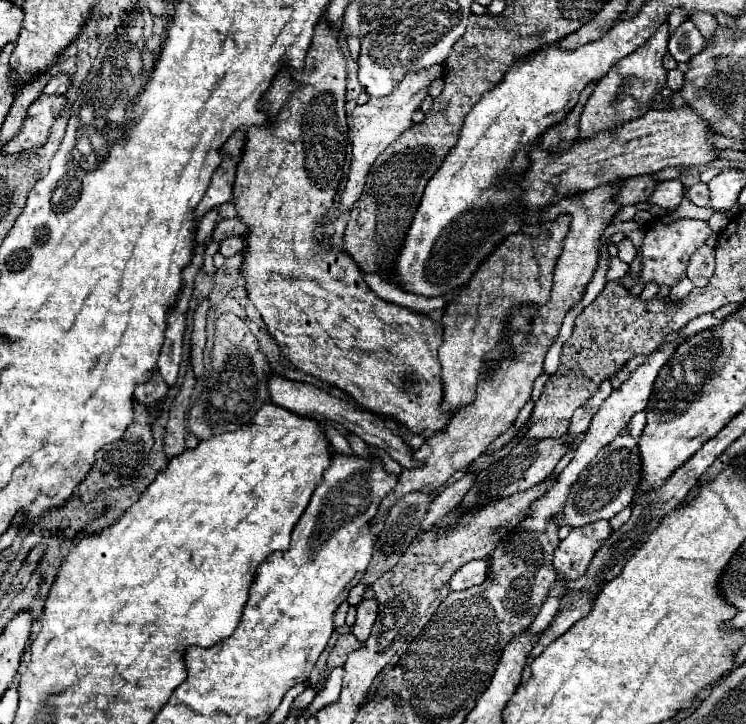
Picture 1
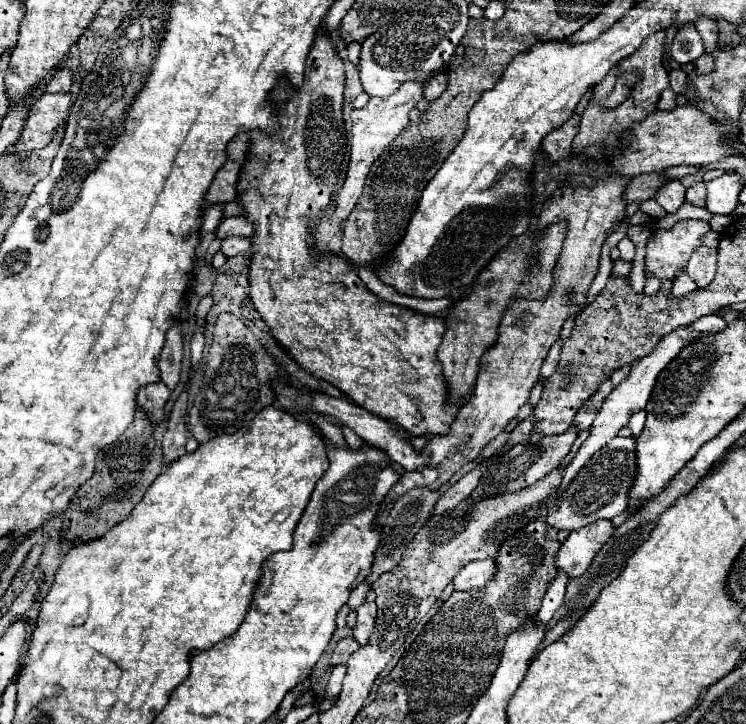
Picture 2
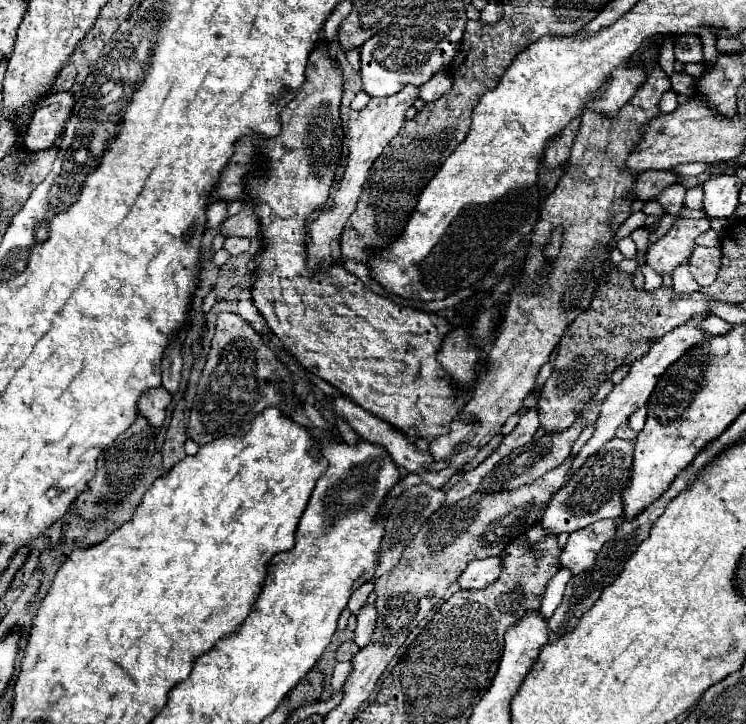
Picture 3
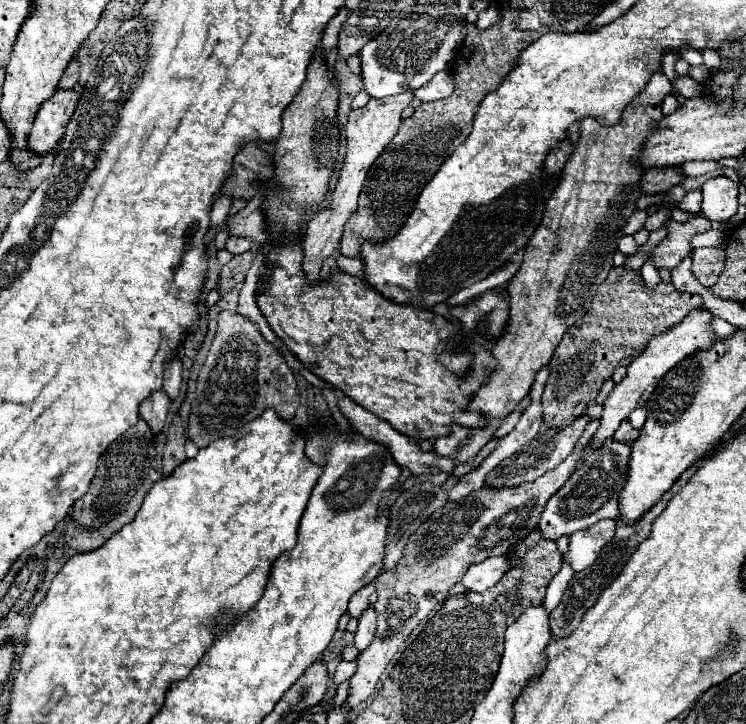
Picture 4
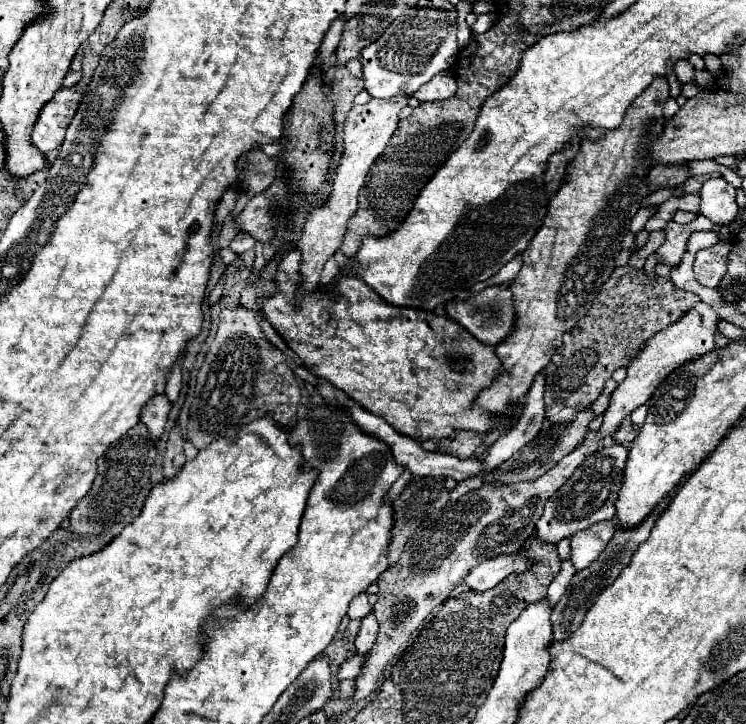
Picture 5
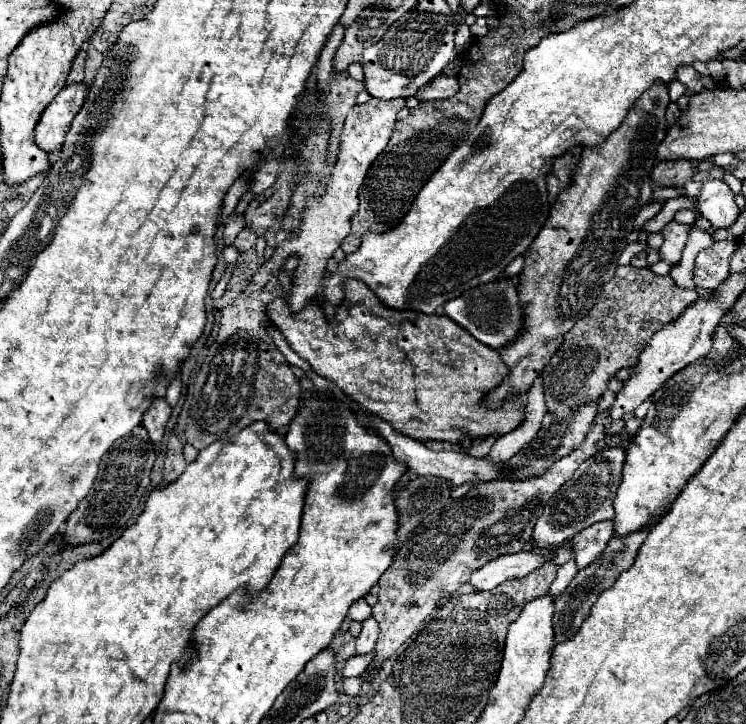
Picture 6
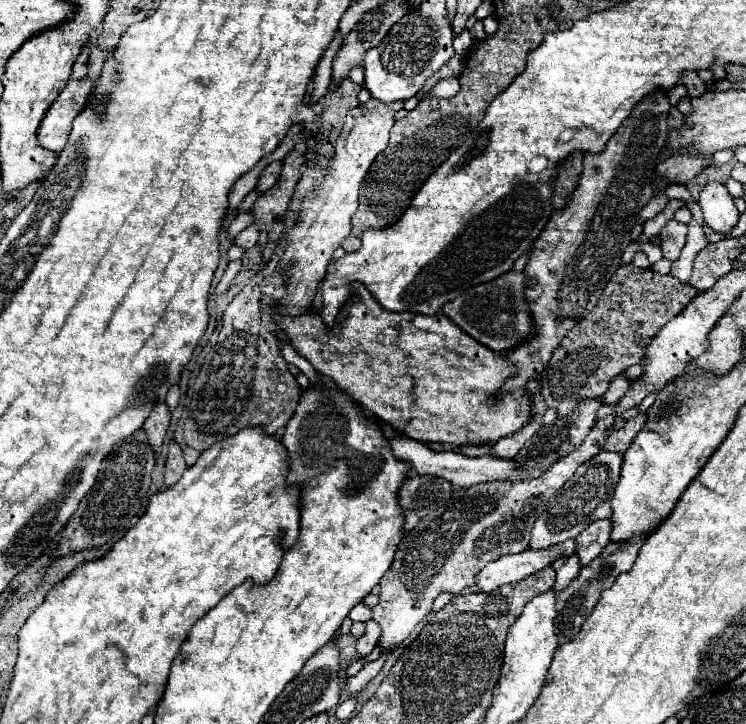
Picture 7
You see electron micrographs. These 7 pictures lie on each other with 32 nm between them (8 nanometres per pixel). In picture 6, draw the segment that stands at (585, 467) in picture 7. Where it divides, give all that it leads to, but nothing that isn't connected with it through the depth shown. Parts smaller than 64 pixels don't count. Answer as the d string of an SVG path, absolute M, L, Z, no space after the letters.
M620 446L604 448L590 456L584 464L578 466L574 476L564 482L564 486L548 500L544 514L538 518L532 540L536 546L558 546L564 540L570 540L580 530L592 526L594 522L614 518L614 496L622 482L622 468L626 460L626 450Z

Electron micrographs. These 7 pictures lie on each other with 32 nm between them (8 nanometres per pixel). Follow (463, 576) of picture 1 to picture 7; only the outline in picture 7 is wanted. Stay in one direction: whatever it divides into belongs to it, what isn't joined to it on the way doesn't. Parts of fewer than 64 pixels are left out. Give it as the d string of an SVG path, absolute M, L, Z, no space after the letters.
M566 540L554 548L548 550L524 550L520 554L510 554L510 556L502 556L494 562L488 562L476 576L474 576L474 584L476 588L480 588L482 592L490 592L502 584L508 582L518 582L534 572L538 572L540 568L552 564L560 554L568 554L572 556L576 550L576 542L574 540Z

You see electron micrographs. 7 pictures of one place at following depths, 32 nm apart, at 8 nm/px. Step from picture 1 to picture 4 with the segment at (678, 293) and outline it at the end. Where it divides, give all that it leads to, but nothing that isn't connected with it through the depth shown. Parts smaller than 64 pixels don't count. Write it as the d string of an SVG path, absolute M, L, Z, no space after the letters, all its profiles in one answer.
M692 254L686 260L682 260L682 264L678 264L678 268L674 268L674 272L672 272L672 284L674 284L674 288L678 292L694 292L694 294L700 294L700 296L704 296L704 300L712 298L714 294L708 288L704 288L704 286L700 286L696 282L696 278L694 278L694 274L690 270L690 266L692 266L690 260L692 260Z

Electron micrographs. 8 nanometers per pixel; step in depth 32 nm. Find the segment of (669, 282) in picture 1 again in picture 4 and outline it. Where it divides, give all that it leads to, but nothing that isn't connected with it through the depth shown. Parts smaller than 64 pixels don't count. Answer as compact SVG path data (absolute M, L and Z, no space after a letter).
M703 215L698 218L692 218L688 222L670 222L668 226L668 236L650 252L650 260L654 266L672 270L676 268L690 252L690 240L692 236L706 232L711 229L711 221Z

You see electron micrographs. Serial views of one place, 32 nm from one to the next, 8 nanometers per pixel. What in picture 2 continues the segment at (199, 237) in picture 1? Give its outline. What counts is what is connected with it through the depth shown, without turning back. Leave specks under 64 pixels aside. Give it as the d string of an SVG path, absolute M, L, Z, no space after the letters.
M210 206L210 210L204 212L202 216L202 228L200 228L200 238L204 238L208 232L214 232L222 220L222 206Z

